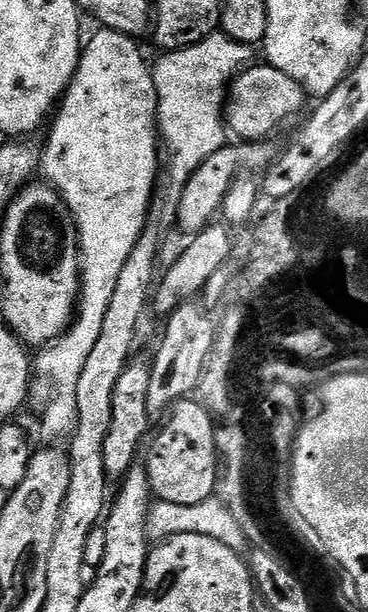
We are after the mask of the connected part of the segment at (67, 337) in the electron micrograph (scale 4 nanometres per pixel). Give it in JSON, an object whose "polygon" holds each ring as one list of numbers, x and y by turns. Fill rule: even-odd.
{"polygon":[[96,29,96,34,91,39,86,39,79,55,79,67,75,69,75,74,71,77,71,85,67,88,67,93,63,95,50,123,51,139,47,142,47,147,43,150,43,174,48,183,55,187,55,190,63,197,63,202,67,206,75,225,79,232,79,249,81,251,81,293,77,299,77,313,67,331,56,342,38,351,37,357,33,362,33,374,41,385,47,389,47,403,43,406,43,430,51,438,63,438,75,433,75,426,79,423,77,414,77,380,81,380,81,372,85,368,85,360,89,360,89,352,93,352,93,344,97,344,97,336,101,336,101,324,105,324,105,312,109,312,109,300,113,300,113,288,117,288,117,276,121,276,121,268,125,268,125,260,129,260,129,252,133,252,133,244,143,235,143,230,149,224,147,209,151,206,151,193,155,190,155,173,159,170,159,150,157,145,157,111,159,101,155,95,155,75,152,67,147,66,143,59,143,54,139,51,140,43,116,30]]}

